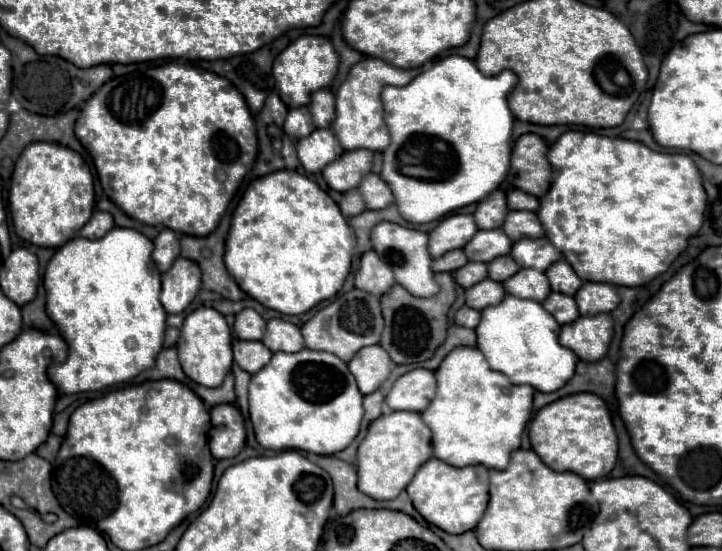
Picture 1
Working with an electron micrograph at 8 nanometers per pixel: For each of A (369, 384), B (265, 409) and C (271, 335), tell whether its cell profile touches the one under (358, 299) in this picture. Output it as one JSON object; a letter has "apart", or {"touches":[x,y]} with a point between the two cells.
{"A":{"touches":[360,349]},"B":{"touches":[328,352]},"C":{"touches":[302,337]}}

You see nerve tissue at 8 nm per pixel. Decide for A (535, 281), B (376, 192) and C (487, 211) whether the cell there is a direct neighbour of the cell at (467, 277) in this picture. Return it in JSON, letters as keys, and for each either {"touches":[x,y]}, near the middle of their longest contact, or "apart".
{"A":"apart","B":"apart","C":"apart"}

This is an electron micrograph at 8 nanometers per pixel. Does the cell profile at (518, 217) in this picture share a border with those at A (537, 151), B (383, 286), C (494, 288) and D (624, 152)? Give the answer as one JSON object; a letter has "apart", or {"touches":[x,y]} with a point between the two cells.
{"A":"apart","B":"apart","C":"apart","D":{"touches":[540,223]}}

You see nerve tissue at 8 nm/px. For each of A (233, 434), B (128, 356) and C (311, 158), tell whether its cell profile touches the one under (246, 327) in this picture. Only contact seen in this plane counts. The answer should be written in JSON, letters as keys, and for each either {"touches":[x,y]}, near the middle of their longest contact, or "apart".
{"A":"apart","B":"apart","C":"apart"}

